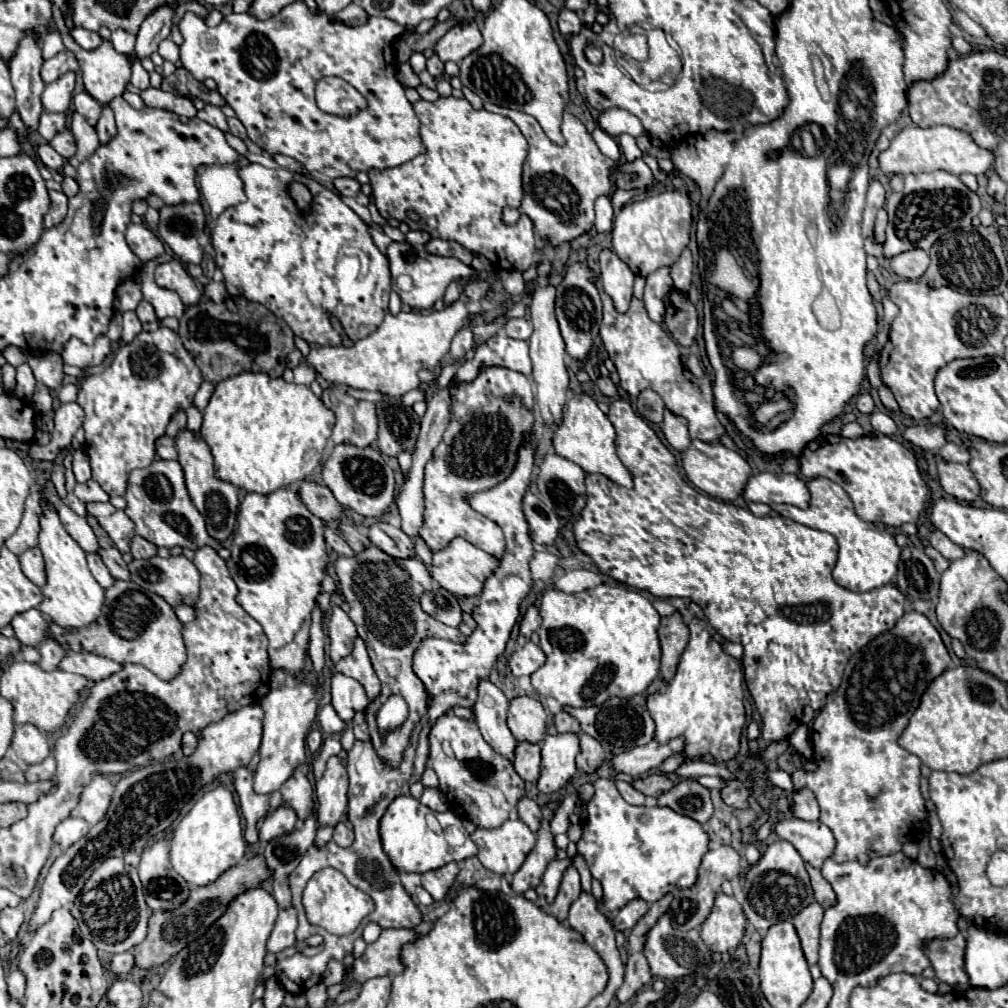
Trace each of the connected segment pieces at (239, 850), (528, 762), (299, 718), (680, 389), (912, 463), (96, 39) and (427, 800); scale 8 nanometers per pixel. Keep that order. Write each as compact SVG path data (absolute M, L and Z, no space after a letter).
M218 786L208 792L192 806L192 810L176 826L170 842L172 868L190 884L206 886L214 882L222 872L242 862L246 850L246 840L240 826L238 806L228 788Z
M518 742L512 766L522 780L536 782L536 778L540 776L540 744Z
M310 674L304 682L294 684L292 688L276 688L270 690L262 698L262 708L266 712L264 716L264 734L260 744L260 762L254 774L254 792L256 794L272 794L280 790L280 786L290 778L294 768L298 768L304 762L304 738L316 718L318 708L318 692L314 688L316 676Z
M594 276L592 282L596 284L602 304L604 304L600 338L602 338L602 344L606 348L610 360L616 366L616 372L620 376L620 388L626 390L632 398L636 398L644 388L652 388L654 392L658 392L662 396L664 404L670 412L684 416L688 420L690 438L700 438L704 442L716 442L724 434L724 428L714 410L710 378L708 376L696 378L690 370L686 370L682 366L678 344L660 324L656 324L648 318L648 312L646 312L642 300L638 300L634 296L628 312L622 314L614 308L612 298L604 292L600 278Z
M864 434L860 438L818 436L800 454L800 474L804 478L824 476L840 484L852 498L856 514L862 520L882 522L886 526L918 522L928 496L914 454L884 434Z
M72 28L70 36L76 40L76 44L80 44L84 50L94 50L96 46L100 46L102 38L98 36L98 32L90 32L84 28Z
M426 788L424 794L422 794L422 798L420 798L420 802L424 802L424 804L426 804L428 808L432 808L432 810L440 810L440 812L448 810L446 796L444 796L438 788Z

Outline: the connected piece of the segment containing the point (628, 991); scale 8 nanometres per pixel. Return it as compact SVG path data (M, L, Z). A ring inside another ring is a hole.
M666 894L662 900L654 902L648 910L648 914L632 928L630 936L628 936L628 964L626 964L626 976L624 976L624 984L620 986L620 990L616 992L616 998L620 1002L628 1002L628 998L632 998L632 994L636 994L636 990L640 990L642 986L652 982L652 972L648 966L648 960L644 956L644 944L646 944L646 934L650 932L650 928L658 922L660 916L664 916L668 912L668 906L672 902L672 894Z

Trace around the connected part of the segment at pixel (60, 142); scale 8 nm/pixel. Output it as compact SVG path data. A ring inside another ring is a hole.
M70 128L60 130L60 132L52 138L50 146L52 146L60 156L64 156L64 158L72 158L72 156L76 154L76 140L74 140Z

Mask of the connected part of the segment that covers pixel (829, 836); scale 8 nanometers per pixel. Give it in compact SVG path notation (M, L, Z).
M786 818L776 822L774 830L782 840L788 840L808 864L812 864L818 870L822 868L824 860L832 858L834 854L834 834L822 822Z

